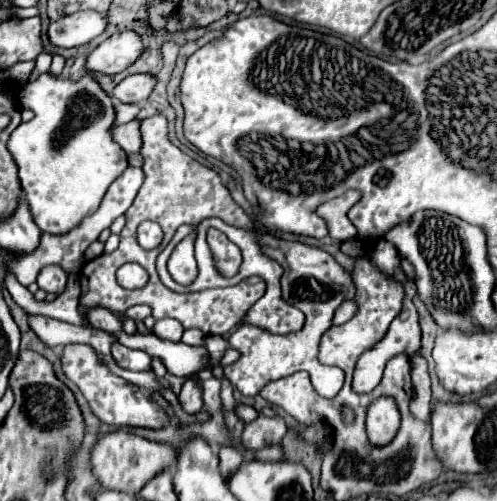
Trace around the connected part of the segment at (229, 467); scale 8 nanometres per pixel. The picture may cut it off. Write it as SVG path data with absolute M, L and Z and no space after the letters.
M222 446L220 448L220 474L224 478L236 474L238 468L242 466L242 462L244 462L244 456L242 456L240 450L228 448L228 446Z

